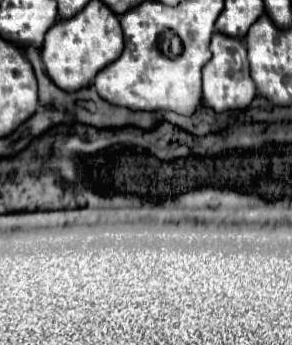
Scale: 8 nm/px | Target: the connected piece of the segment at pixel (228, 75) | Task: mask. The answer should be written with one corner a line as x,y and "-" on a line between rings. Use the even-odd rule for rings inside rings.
214,33
210,51
212,51
212,59
202,69
204,103
212,107
216,113
224,113
230,109
246,109
256,95
256,85
250,77
250,65
246,59
244,43
240,39
234,39
222,33

